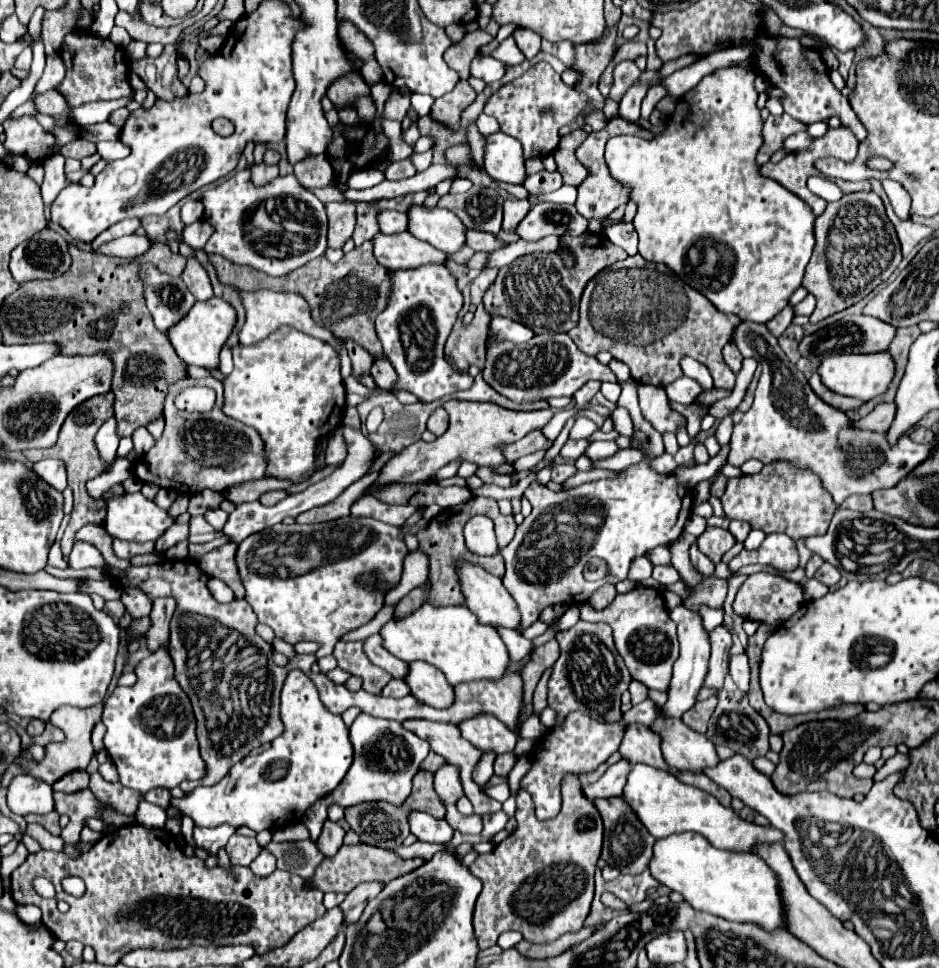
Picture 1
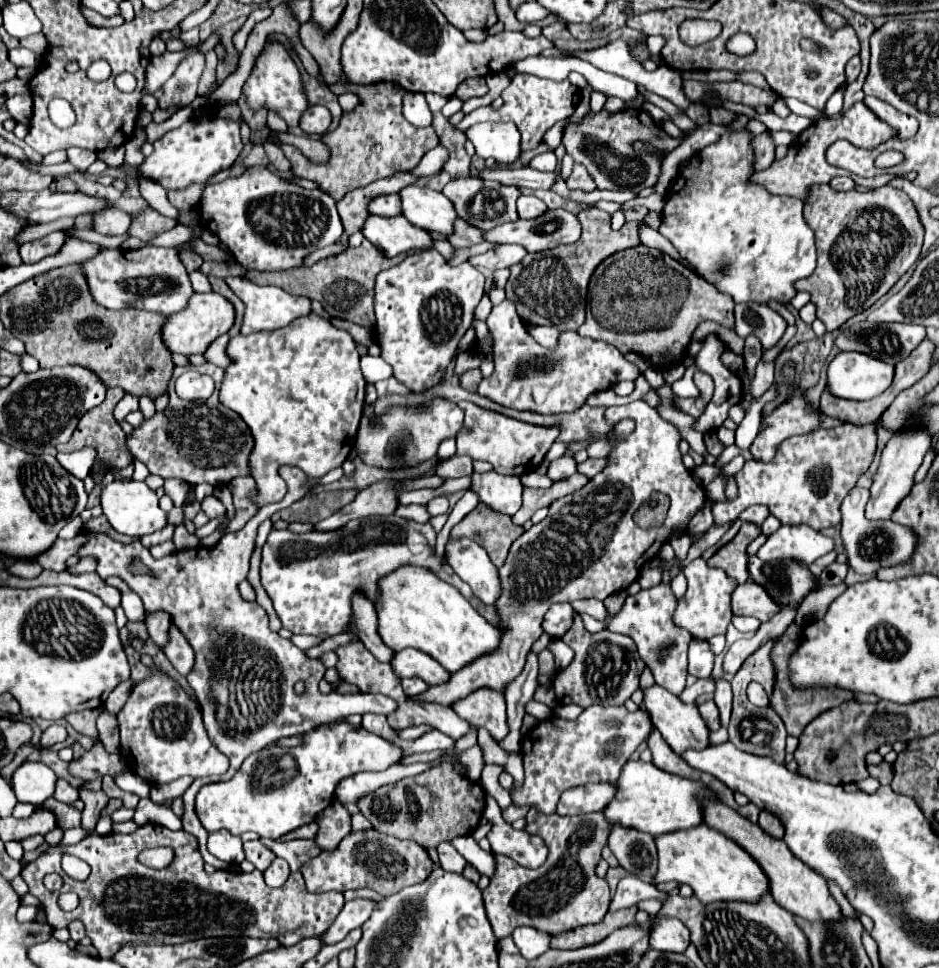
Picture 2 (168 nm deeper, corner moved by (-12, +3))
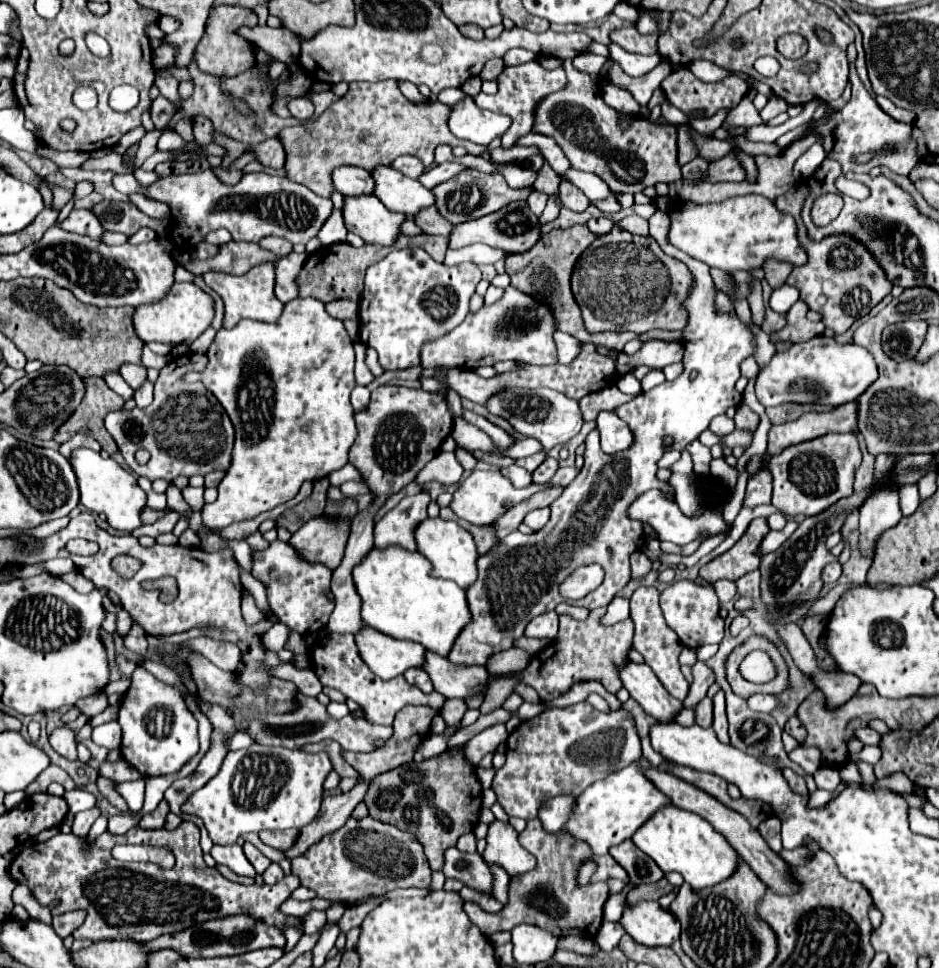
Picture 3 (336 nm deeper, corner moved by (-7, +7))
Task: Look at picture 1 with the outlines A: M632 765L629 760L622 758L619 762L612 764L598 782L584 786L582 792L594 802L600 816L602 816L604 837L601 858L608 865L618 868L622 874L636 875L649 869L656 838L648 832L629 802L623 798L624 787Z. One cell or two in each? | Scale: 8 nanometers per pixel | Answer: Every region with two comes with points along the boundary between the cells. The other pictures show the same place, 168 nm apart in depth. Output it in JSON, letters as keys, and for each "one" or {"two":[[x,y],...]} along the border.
{"A":{"two":[[622,795],[596,797],[592,800]]}}

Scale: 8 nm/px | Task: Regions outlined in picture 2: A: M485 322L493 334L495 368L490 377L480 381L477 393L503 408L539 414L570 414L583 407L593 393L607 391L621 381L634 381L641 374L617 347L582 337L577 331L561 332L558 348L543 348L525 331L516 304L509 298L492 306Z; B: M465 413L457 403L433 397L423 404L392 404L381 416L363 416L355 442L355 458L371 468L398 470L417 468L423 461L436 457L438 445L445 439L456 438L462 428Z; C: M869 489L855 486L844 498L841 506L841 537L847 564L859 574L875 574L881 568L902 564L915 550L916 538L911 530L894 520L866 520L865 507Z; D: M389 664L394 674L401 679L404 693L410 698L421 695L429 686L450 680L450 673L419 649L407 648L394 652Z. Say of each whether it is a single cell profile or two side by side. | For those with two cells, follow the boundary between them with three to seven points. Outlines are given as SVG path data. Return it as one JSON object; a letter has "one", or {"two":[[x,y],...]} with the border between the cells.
{"A":"one","B":"one","C":"one","D":{"two":[[401,680],[404,677],[418,676],[429,685]]}}

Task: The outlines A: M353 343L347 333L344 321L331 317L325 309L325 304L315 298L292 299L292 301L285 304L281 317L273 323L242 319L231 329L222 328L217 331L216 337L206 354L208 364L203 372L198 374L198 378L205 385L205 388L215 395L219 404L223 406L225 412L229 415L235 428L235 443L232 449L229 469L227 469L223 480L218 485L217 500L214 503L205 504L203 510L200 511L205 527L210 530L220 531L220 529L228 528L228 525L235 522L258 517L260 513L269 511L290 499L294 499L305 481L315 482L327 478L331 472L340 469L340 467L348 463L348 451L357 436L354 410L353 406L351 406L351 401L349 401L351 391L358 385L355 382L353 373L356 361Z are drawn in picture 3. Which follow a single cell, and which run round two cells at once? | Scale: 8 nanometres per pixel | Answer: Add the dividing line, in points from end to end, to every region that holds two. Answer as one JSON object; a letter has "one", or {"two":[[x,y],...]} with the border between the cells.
{"A":"one"}

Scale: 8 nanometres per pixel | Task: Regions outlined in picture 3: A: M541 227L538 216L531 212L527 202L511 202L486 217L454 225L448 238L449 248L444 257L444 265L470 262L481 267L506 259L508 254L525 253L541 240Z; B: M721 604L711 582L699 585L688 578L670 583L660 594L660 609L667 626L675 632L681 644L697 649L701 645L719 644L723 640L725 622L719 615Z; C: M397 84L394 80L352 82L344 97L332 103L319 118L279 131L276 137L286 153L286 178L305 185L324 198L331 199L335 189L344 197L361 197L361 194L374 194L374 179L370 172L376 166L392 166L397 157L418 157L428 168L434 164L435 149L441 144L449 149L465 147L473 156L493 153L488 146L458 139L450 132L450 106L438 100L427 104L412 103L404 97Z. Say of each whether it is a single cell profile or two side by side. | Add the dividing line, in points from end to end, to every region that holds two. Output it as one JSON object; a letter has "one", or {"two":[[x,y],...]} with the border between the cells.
{"A":{"two":[[449,248],[458,248],[474,242],[483,242],[490,246],[501,248],[507,254]]},"B":"one","C":{"two":[[369,172],[365,168],[358,166],[339,166],[331,175],[332,185],[335,188]]}}

